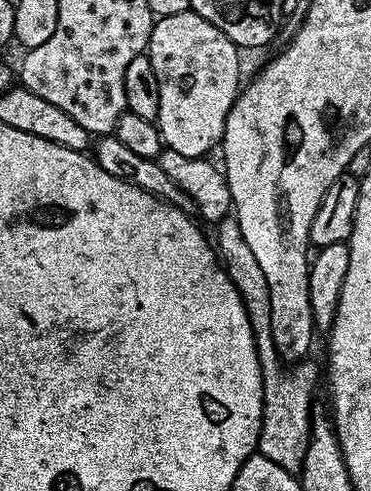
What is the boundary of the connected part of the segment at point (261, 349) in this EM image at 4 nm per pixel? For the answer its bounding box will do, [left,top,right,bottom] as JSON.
[213,217,320,473]

